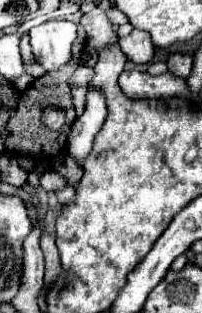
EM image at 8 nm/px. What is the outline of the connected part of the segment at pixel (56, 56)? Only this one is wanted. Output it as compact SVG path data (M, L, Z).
M51 19L29 29L35 61L45 71L55 71L71 61L71 45L75 37L77 25L63 19Z

